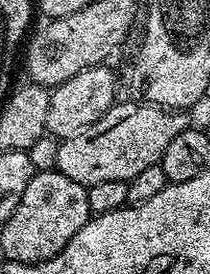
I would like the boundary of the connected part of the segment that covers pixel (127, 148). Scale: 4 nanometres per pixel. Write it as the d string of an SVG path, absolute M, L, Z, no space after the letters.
M115 102L100 122L92 122L88 130L80 130L80 134L61 141L56 154L56 171L64 174L64 178L72 178L72 182L89 186L96 182L129 182L140 170L148 170L148 166L159 163L172 138L188 127L187 113L141 103Z

